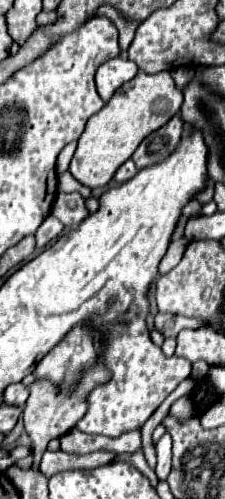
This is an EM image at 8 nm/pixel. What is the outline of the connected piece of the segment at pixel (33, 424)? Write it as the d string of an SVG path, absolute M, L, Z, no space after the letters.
M95 344L95 348L97 348L97 364L93 368L89 368L89 372L85 372L85 380L81 380L81 384L77 388L73 388L73 392L61 392L61 388L57 388L57 384L53 384L51 380L35 380L29 386L31 394L29 394L25 408L23 408L23 422L25 422L25 432L33 440L33 469L39 470L43 452L47 450L47 444L53 438L61 438L85 416L89 392L97 384L105 384L105 380L111 376L109 370L105 368L105 364L101 364L101 344Z

